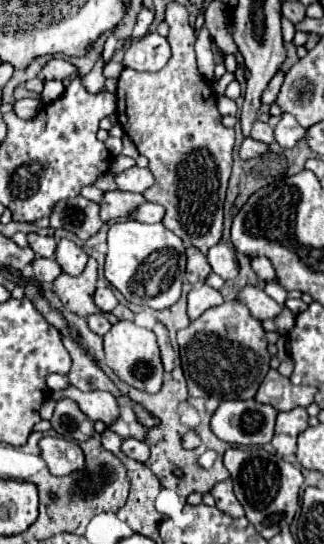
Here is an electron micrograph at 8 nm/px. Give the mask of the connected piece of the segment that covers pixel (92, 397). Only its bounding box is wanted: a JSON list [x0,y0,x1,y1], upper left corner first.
[51,385,119,425]

